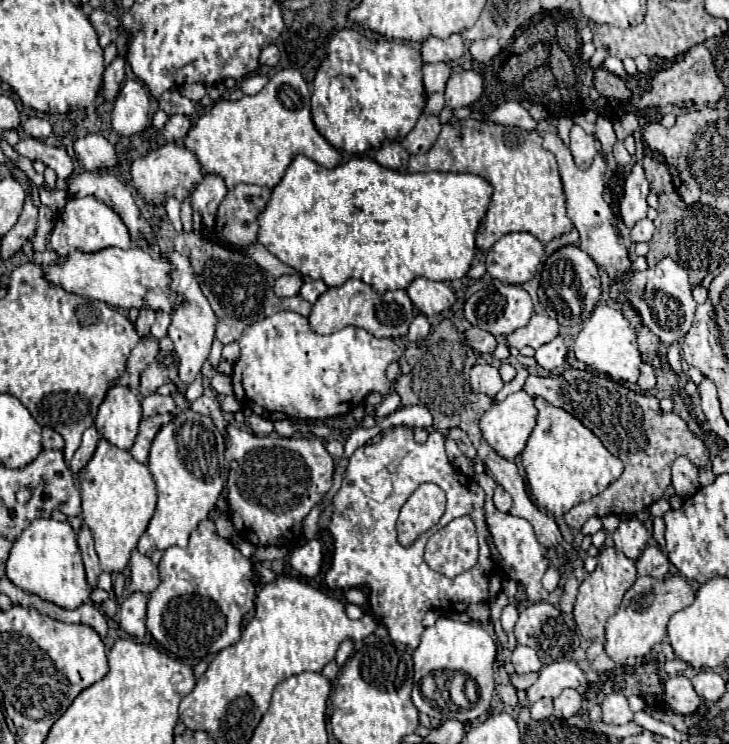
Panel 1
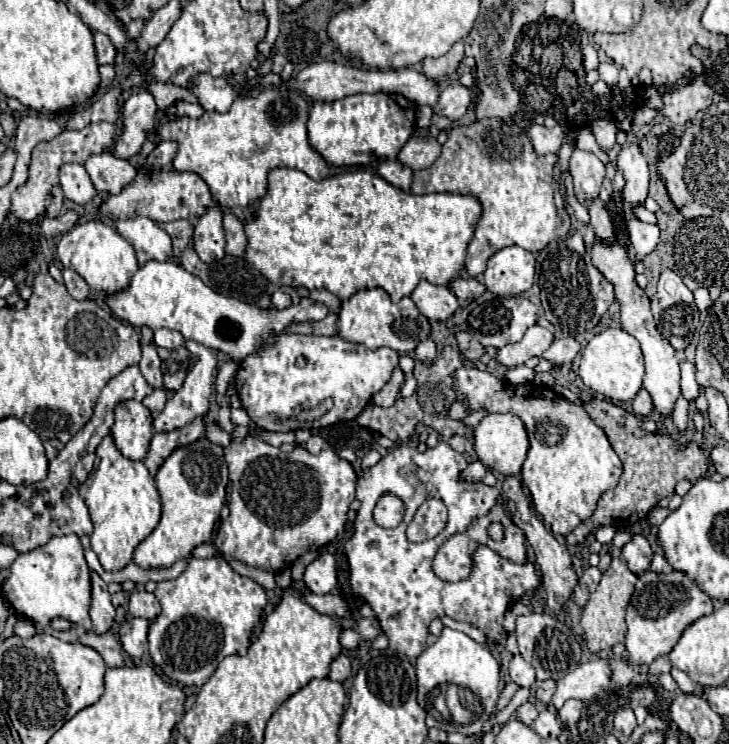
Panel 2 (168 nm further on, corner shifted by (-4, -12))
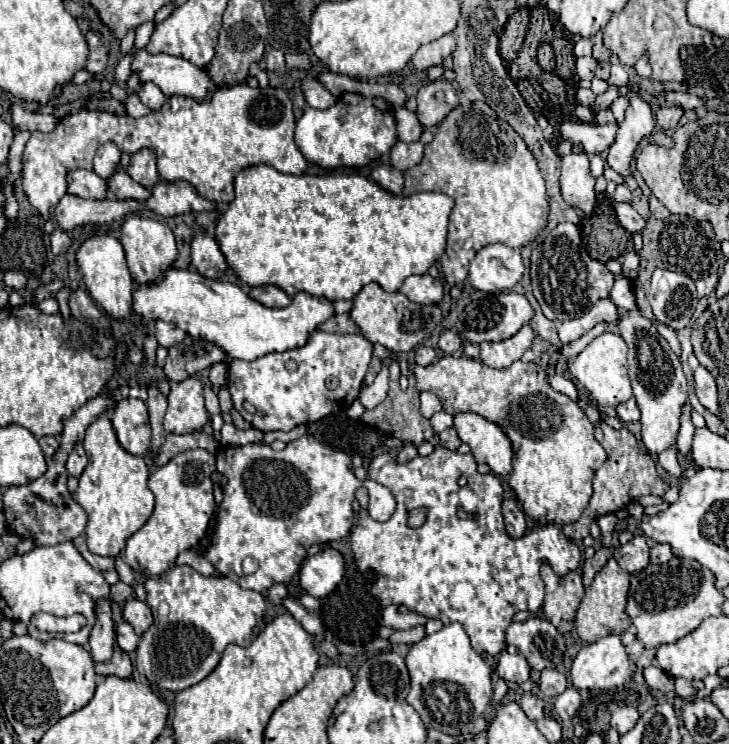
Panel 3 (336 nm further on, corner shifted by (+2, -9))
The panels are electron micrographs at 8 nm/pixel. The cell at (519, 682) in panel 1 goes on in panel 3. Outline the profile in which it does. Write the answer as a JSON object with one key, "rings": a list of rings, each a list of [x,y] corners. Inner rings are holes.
{"rings":[[[544,669],[544,673],[540,675],[540,695],[546,699],[560,695],[566,687],[568,687],[568,679],[556,669]]]}

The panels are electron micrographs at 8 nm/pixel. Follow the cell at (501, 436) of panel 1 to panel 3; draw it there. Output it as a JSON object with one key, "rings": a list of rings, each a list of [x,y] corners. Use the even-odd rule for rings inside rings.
{"rings":[[[460,413],[454,417],[454,429],[470,445],[476,461],[486,463],[494,475],[504,477],[512,471],[512,443],[494,421],[478,413]]]}

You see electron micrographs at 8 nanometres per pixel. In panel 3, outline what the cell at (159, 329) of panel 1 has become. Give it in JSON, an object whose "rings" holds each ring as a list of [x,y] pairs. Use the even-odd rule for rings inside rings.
{"rings":[[[156,321],[156,325],[154,325],[154,337],[158,339],[158,345],[162,345],[162,347],[168,349],[168,347],[180,343],[186,337],[186,333],[180,331],[180,329],[176,329],[176,325],[168,325],[166,321]]]}

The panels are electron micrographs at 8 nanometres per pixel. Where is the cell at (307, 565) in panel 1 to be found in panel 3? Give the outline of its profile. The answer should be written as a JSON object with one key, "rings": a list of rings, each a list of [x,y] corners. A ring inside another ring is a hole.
{"rings":[[[324,547],[316,555],[304,559],[300,567],[300,585],[316,599],[326,597],[344,577],[344,559],[332,549]]]}

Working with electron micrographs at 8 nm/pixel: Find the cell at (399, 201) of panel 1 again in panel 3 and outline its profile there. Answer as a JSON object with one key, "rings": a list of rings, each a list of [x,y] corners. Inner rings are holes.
{"rings":[[[252,165],[248,169],[244,169],[238,177],[236,177],[236,199],[228,205],[226,213],[220,217],[218,225],[216,225],[216,239],[218,245],[228,261],[228,267],[234,269],[238,273],[238,279],[250,287],[258,287],[258,285],[276,285],[280,289],[284,289],[290,297],[306,291],[314,297],[326,297],[326,299],[352,299],[364,285],[368,283],[378,283],[384,291],[398,291],[404,283],[406,277],[410,275],[424,275],[428,273],[428,269],[440,261],[440,257],[446,251],[446,235],[448,235],[448,221],[450,221],[450,213],[454,209],[454,199],[444,195],[444,193],[414,193],[410,197],[400,197],[394,195],[386,189],[382,189],[378,183],[370,181],[368,177],[352,171],[352,173],[326,173],[326,175],[286,175],[276,171],[270,165]]]}

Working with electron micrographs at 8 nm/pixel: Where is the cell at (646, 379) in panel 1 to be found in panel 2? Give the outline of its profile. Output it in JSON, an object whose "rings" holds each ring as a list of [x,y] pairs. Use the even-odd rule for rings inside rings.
{"rings":[[[642,388],[640,392],[638,392],[638,396],[634,398],[634,402],[632,402],[632,412],[636,414],[636,416],[642,416],[642,418],[646,418],[646,416],[650,416],[652,414],[652,400],[650,400],[650,396],[648,396],[648,392]]]}

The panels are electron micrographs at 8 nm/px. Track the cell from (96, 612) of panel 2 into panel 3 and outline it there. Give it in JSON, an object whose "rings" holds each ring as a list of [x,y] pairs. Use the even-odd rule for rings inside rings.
{"rings":[[[102,597],[96,603],[96,623],[90,631],[90,653],[94,661],[108,661],[114,647],[114,623],[112,623],[110,599]]]}

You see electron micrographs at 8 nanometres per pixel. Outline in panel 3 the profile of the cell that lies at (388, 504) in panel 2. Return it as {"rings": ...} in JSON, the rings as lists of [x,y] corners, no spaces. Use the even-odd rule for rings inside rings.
{"rings":[[[312,435],[290,441],[282,451],[274,451],[270,445],[264,443],[248,443],[242,447],[220,449],[216,455],[216,471],[226,477],[226,487],[224,501],[216,511],[216,529],[212,533],[212,545],[206,557],[220,575],[232,577],[232,581],[236,581],[242,589],[262,593],[274,583],[288,583],[292,575],[298,573],[310,545],[332,543],[346,537],[354,525],[352,501],[354,491],[360,485],[366,485],[370,499],[374,499],[376,521],[388,521],[396,511],[396,499],[388,487],[370,479],[360,481],[352,473],[350,455],[320,443]]]}

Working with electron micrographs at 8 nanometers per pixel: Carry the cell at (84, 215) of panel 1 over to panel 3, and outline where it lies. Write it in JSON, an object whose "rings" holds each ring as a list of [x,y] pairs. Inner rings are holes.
{"rings":[[[94,233],[78,247],[76,263],[86,283],[86,289],[90,291],[90,297],[100,305],[100,309],[104,309],[112,317],[128,317],[128,305],[132,303],[132,275],[126,265],[122,243],[112,235]]]}

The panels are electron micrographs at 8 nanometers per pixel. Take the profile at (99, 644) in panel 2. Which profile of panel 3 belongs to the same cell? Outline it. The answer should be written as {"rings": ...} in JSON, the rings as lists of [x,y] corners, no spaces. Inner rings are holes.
{"rings":[[[114,645],[114,653],[110,661],[106,663],[96,663],[96,673],[98,675],[118,675],[118,677],[130,677],[132,675],[132,663],[128,653],[124,653],[118,645]]]}

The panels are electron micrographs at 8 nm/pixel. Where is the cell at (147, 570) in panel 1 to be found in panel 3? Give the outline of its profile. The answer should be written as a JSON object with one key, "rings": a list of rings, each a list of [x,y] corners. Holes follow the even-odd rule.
{"rings":[[[132,597],[132,599],[126,603],[122,615],[124,615],[124,619],[136,629],[138,635],[142,635],[144,629],[148,629],[148,627],[152,625],[152,619],[154,619],[152,609],[148,607],[148,603],[146,603],[146,601],[140,601],[140,599],[136,599],[136,597]]]}

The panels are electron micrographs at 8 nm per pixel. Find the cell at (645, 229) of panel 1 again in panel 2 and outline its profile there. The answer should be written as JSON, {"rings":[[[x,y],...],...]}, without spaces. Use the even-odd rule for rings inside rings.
{"rings":[[[638,218],[628,220],[628,236],[630,236],[632,246],[638,252],[638,260],[642,260],[646,254],[650,254],[656,248],[656,244],[660,242],[658,226],[640,222]]]}

